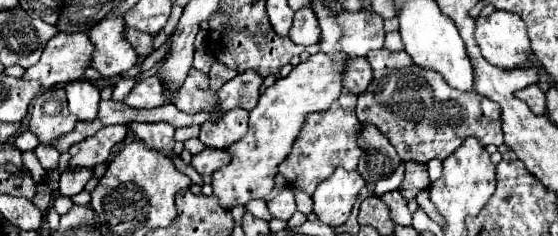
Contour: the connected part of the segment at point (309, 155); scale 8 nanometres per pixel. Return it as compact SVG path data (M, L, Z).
M343 90L341 96L331 104L331 108L307 116L293 144L293 150L279 164L279 172L285 176L291 188L299 188L309 196L313 196L319 182L327 180L335 172L335 168L339 166L343 166L345 170L357 168L357 162L361 158L361 148L357 146L359 120L355 116L355 104L357 104L357 96L353 96L349 90Z

